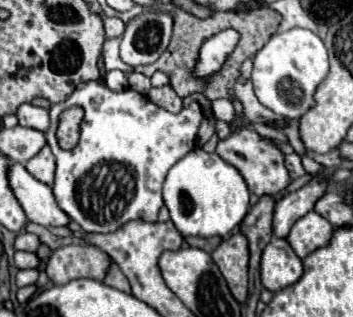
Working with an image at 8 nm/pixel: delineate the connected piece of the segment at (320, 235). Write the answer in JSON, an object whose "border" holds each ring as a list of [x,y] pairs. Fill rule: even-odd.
{"border":[[[312,210],[292,226],[286,240],[300,258],[306,258],[316,248],[326,246],[330,236],[332,236],[332,224]]]}

